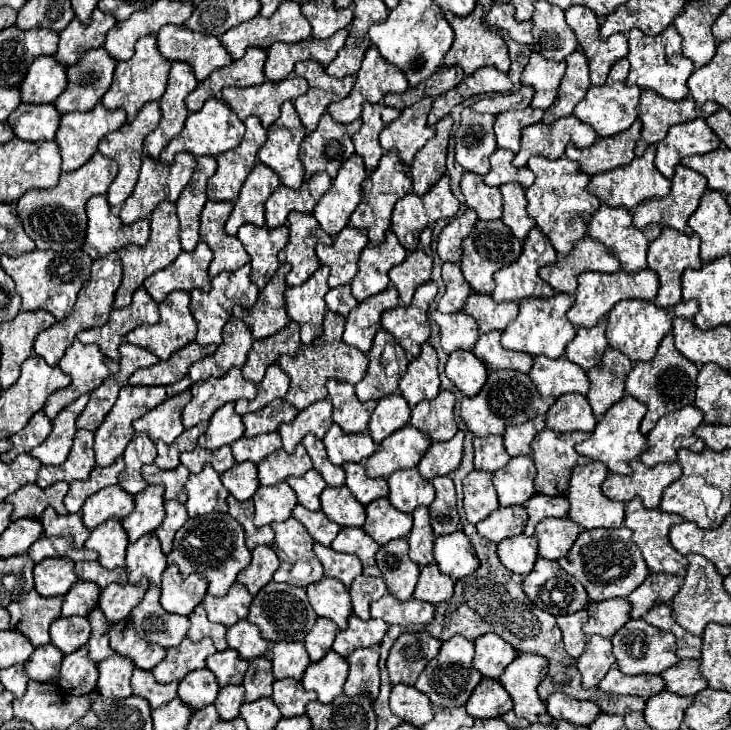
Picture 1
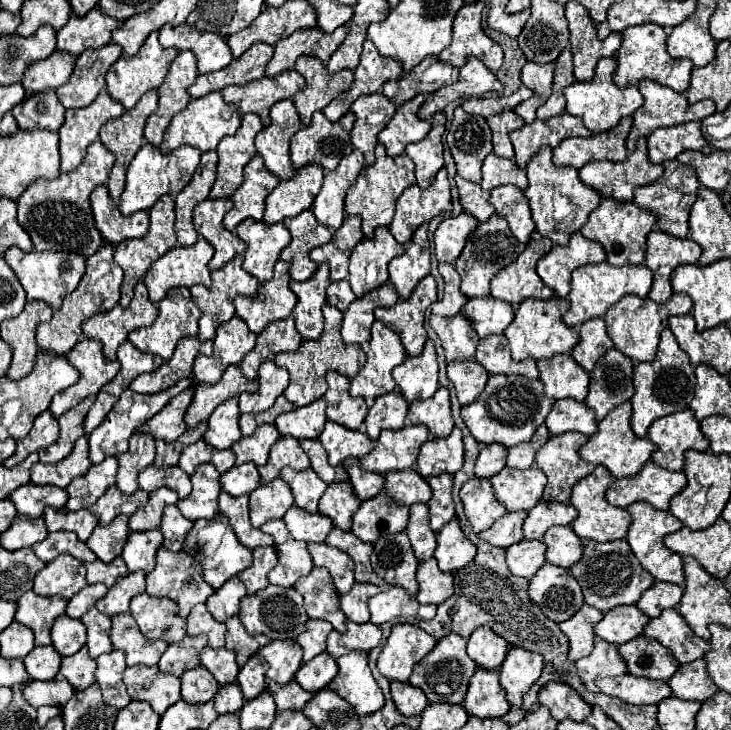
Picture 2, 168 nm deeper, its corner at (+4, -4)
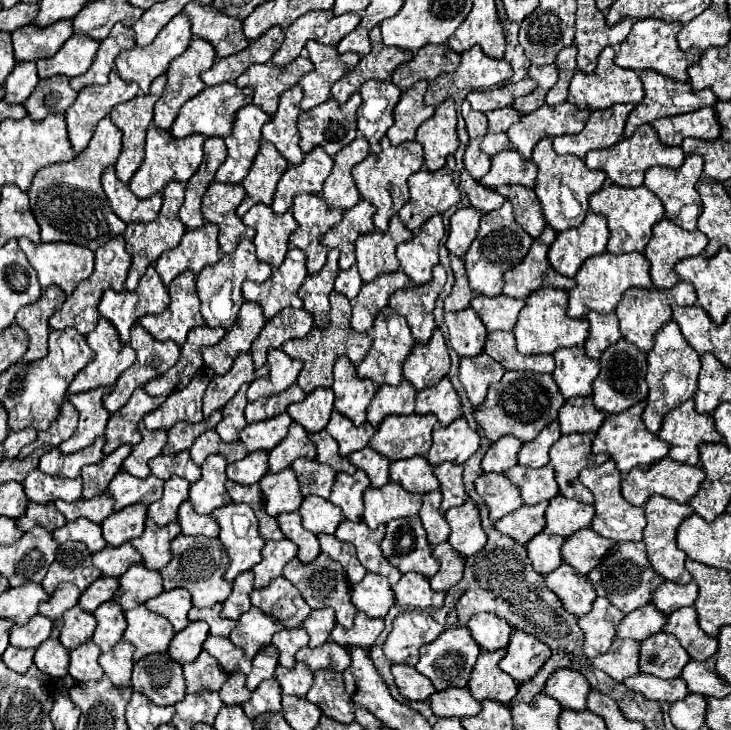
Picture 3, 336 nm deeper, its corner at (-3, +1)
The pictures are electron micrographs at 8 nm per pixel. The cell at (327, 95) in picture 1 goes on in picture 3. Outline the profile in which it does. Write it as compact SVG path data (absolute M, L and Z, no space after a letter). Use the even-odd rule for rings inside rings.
M318 41L306 43L308 57L314 63L314 71L306 73L298 85L304 91L304 99L300 103L302 111L310 111L312 107L324 103L330 99L330 87L342 79L348 71L354 71L354 67L360 61L360 55L346 53L340 55L334 47L322 45Z

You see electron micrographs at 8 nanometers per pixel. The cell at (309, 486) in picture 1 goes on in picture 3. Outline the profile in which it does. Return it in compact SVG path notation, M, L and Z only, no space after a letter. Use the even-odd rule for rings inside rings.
M300 457L292 463L292 469L298 477L300 491L304 497L308 497L308 495L318 495L324 499L330 497L330 487L334 483L336 473L328 465L320 465L316 459L308 461L308 459Z

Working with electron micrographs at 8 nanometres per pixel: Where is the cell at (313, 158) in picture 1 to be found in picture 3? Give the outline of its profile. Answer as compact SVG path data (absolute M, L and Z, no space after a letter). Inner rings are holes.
M354 93L344 105L338 105L334 99L328 99L326 103L302 111L298 117L298 131L300 131L300 149L304 153L310 153L314 147L322 147L330 157L334 157L342 147L352 143L356 139L356 111L360 107L362 99L358 93Z

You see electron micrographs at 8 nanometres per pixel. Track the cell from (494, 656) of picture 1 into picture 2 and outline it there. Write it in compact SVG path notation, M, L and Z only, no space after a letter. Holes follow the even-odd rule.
M479 626L467 640L467 654L487 670L499 670L507 654L507 642L489 626Z

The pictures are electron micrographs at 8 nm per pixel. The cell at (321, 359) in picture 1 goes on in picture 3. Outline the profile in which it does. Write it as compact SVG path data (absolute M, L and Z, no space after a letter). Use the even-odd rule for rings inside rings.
M332 291L330 293L330 305L332 305L332 313L330 313L332 319L330 319L330 325L326 329L314 329L306 339L294 339L294 341L288 341L282 345L282 351L288 357L302 361L302 371L300 371L296 383L304 393L310 393L318 387L332 387L332 363L338 357L348 357L354 365L358 365L360 359L364 359L364 355L368 353L368 349L372 345L372 339L366 333L352 331L352 327L350 327L352 305L344 295Z

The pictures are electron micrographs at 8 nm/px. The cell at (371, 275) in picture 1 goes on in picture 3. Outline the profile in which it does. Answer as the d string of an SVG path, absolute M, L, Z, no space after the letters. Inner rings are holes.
M398 217L390 219L386 233L372 231L368 235L360 235L356 241L356 265L362 281L370 283L384 273L398 271L400 261L396 259L396 247L408 239L412 239L412 233Z

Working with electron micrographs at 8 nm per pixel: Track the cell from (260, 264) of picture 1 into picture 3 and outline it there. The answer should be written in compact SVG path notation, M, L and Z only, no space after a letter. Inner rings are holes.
M254 205L244 217L244 225L256 229L256 257L270 267L278 267L288 251L288 237L298 229L292 211L276 215L268 205Z

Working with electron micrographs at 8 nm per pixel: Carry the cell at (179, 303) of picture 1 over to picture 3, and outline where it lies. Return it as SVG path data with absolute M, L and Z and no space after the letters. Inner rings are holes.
M192 271L180 273L170 285L170 305L160 315L140 317L140 325L158 341L186 343L186 335L192 327L204 327L200 315L200 299L196 295L196 275Z

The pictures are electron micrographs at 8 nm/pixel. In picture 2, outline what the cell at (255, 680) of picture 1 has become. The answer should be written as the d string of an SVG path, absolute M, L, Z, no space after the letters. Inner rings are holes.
M255 654L241 670L237 676L237 682L243 690L245 700L251 700L255 696L259 696L265 690L265 672L267 672L267 664L265 660Z

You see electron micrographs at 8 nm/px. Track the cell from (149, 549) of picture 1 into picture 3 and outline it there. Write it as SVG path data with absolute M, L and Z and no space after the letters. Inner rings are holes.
M148 523L138 539L132 539L134 549L142 555L142 565L148 569L162 569L170 561L170 541L180 533L180 525L168 523L156 527Z

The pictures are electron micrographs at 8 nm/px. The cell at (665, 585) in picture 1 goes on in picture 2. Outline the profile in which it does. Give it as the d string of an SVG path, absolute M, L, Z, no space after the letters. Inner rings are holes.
M655 582L643 596L637 600L637 606L649 616L657 618L667 608L677 608L683 596L683 588L669 582Z

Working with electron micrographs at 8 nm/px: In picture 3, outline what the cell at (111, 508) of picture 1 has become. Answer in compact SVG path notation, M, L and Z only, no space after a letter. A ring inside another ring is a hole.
M118 473L108 485L108 495L114 499L114 509L120 511L134 503L150 505L158 501L162 497L162 485L164 481L154 475L148 479L138 479L128 473Z

